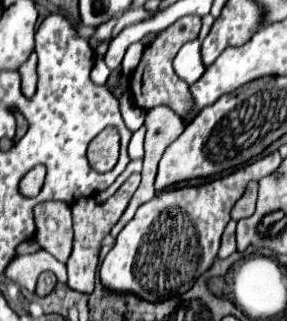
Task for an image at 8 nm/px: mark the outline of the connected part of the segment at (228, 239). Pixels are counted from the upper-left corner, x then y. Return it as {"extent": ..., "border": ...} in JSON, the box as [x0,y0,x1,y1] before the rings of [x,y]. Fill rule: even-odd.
{"extent":[218,220,236,258],"border":[[[230,220],[230,222],[226,224],[224,234],[222,234],[222,246],[220,246],[220,250],[218,250],[218,256],[220,256],[220,258],[226,258],[226,256],[230,256],[232,252],[236,252],[234,232],[236,232],[236,222]]]}

